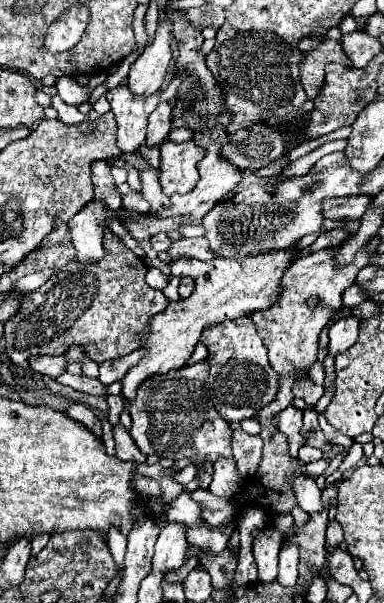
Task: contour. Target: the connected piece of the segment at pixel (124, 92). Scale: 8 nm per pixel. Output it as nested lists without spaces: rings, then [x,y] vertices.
[[[117,84],[115,88],[107,90],[105,96],[111,102],[113,114],[117,116],[119,148],[125,154],[129,154],[145,142],[147,116],[167,96],[161,96],[161,94],[157,94],[157,98],[155,98],[155,94],[153,96],[137,96],[129,90],[127,84]]]

